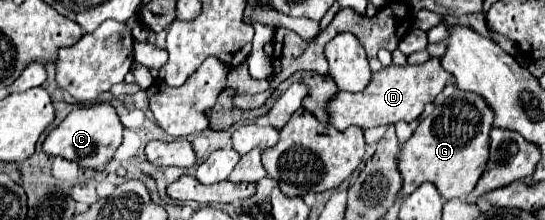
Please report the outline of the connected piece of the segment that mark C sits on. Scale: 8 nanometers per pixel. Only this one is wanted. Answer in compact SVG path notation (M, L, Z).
M96 103L90 107L78 107L72 113L68 113L68 117L54 129L48 133L48 137L44 139L44 151L48 155L60 155L68 161L78 163L80 167L100 167L112 161L116 149L122 145L122 133L124 133L124 125L118 119L116 109L110 103Z

